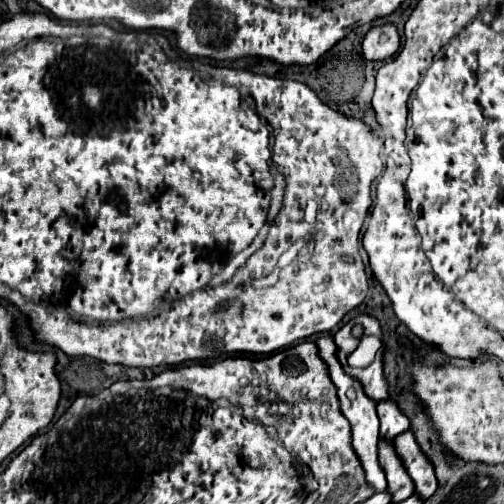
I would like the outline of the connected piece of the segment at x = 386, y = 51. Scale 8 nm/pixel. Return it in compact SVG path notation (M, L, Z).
M394 25L372 27L362 41L362 57L368 61L386 61L390 59L400 45L400 35Z

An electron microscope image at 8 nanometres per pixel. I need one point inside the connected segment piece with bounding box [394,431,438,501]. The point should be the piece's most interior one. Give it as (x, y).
(417, 466)

